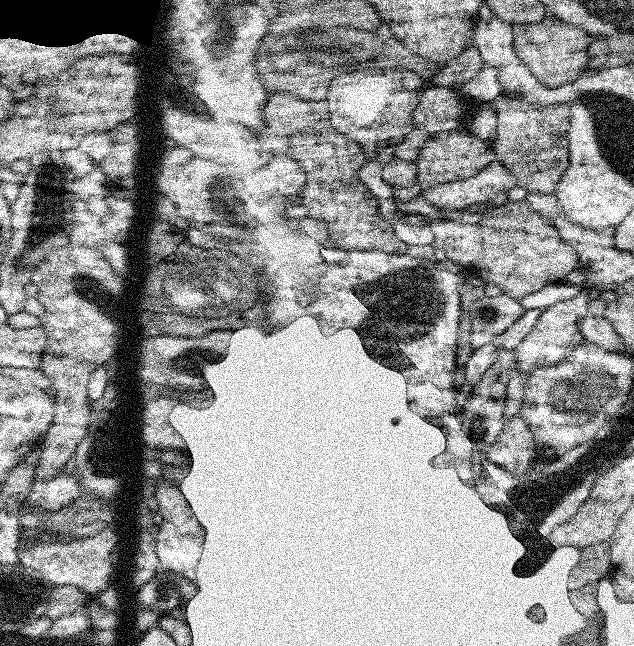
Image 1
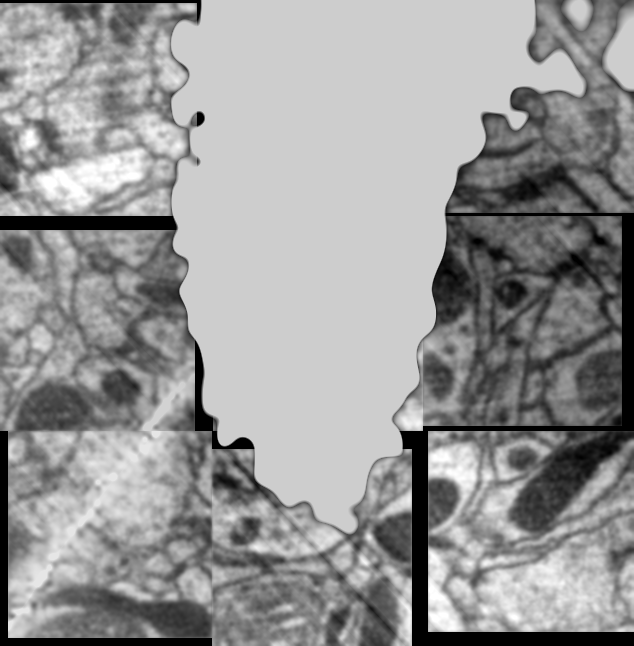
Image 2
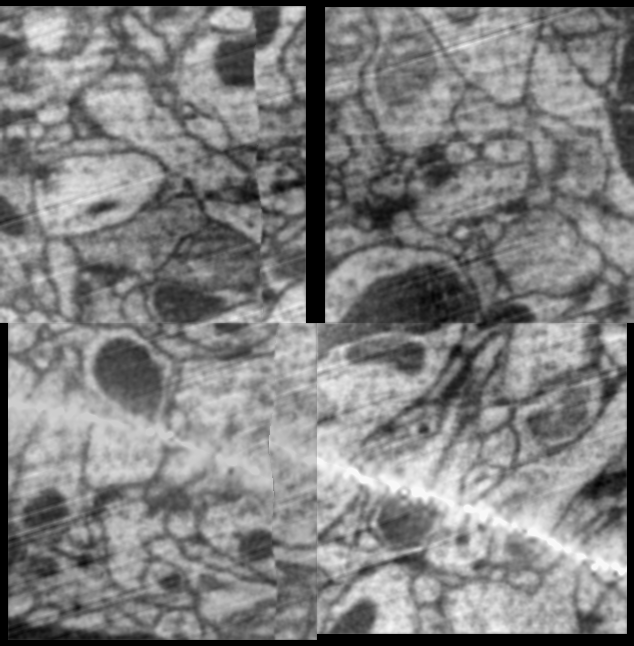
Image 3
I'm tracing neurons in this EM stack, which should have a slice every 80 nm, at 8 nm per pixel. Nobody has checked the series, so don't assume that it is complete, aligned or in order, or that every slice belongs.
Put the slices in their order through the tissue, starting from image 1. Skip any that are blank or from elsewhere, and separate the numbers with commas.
1, 2, 3

